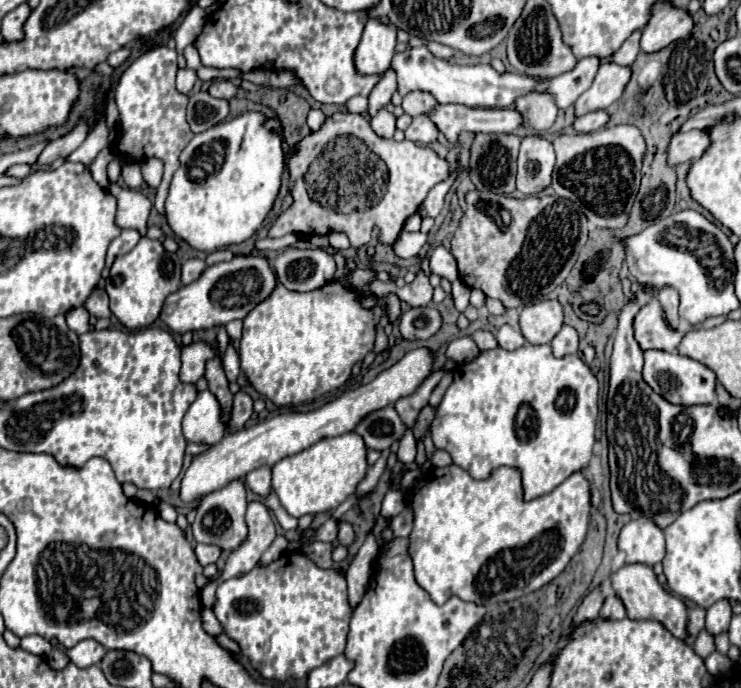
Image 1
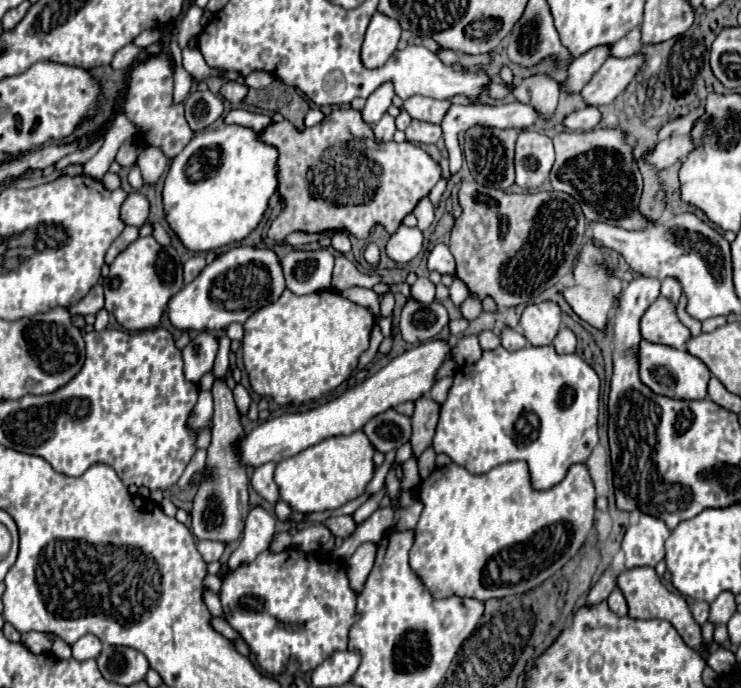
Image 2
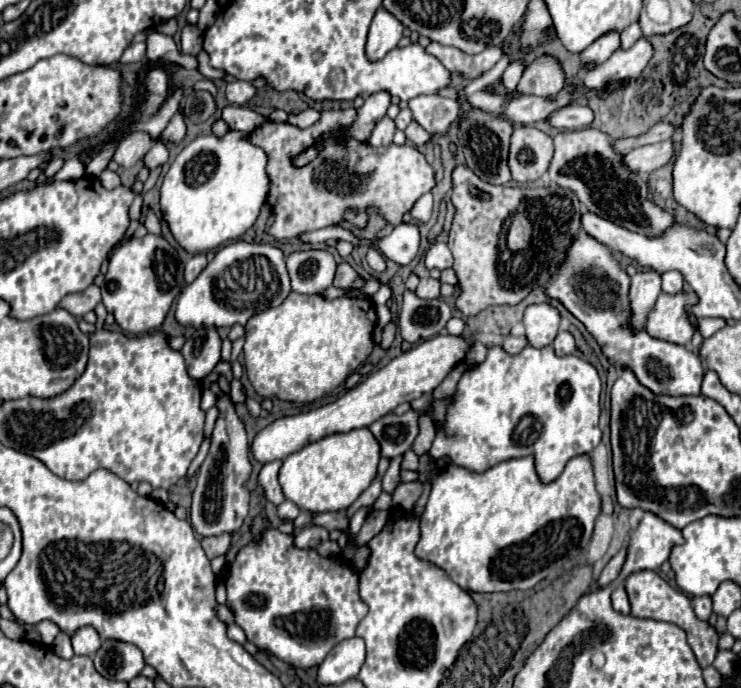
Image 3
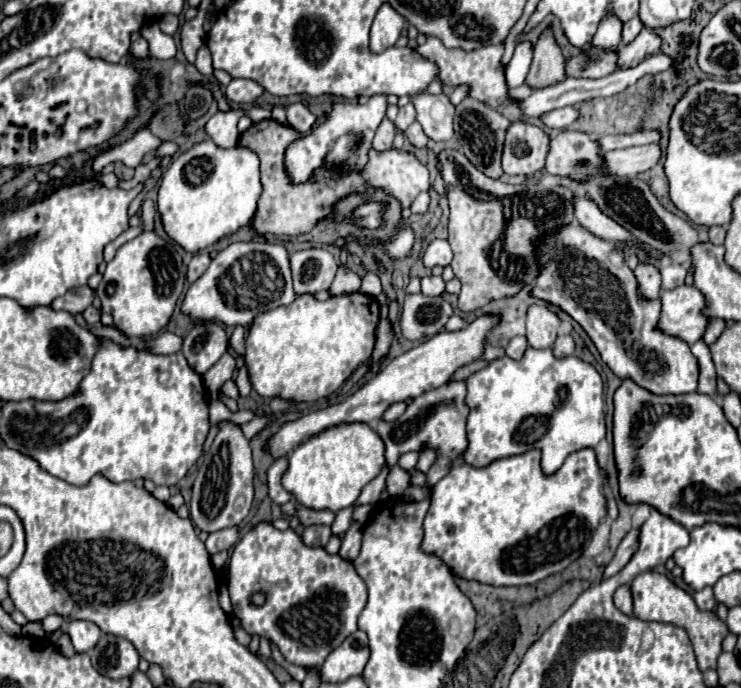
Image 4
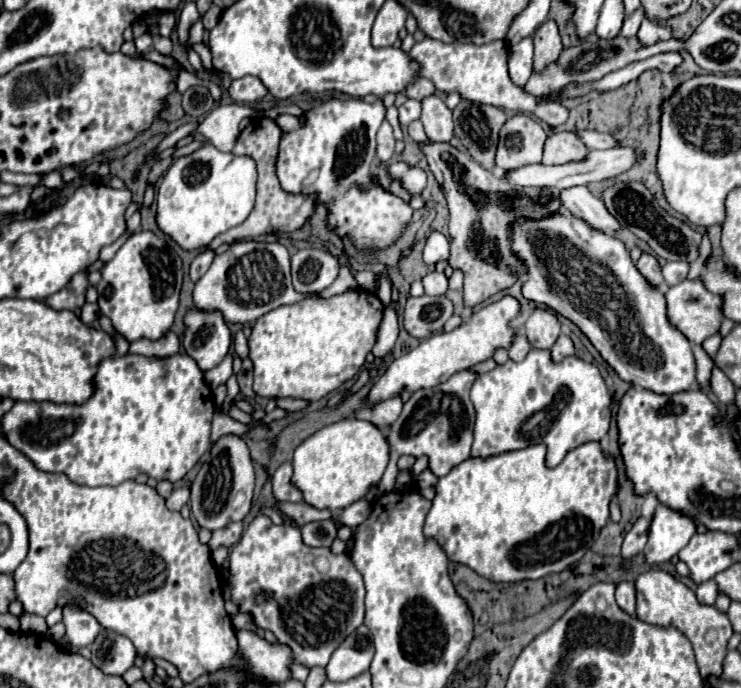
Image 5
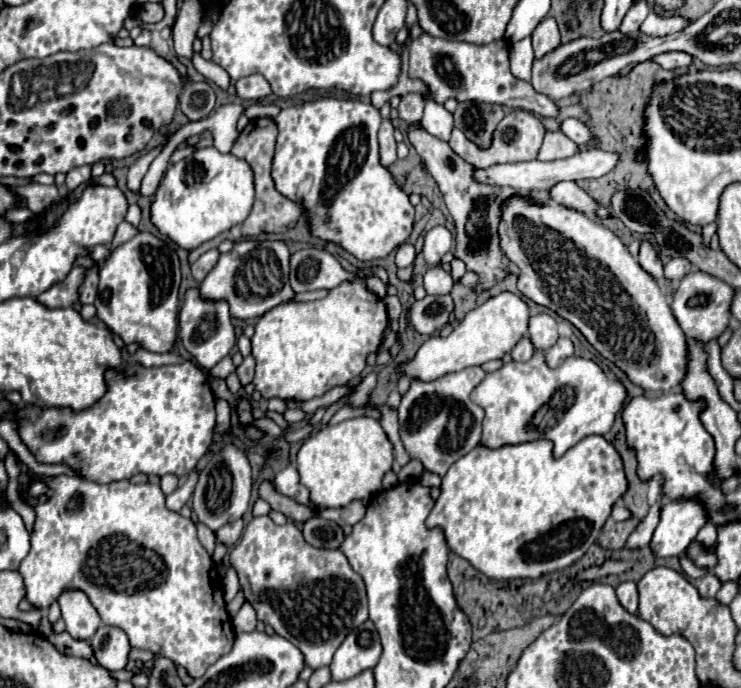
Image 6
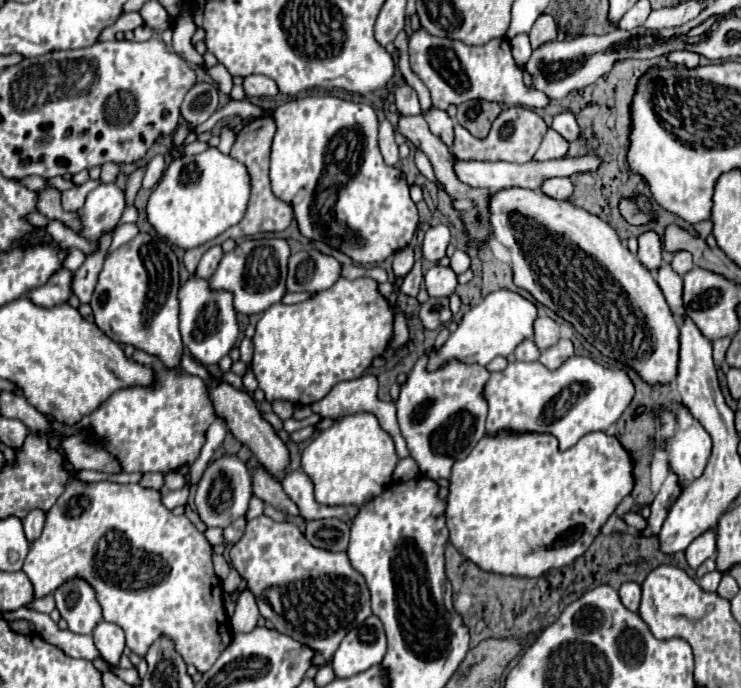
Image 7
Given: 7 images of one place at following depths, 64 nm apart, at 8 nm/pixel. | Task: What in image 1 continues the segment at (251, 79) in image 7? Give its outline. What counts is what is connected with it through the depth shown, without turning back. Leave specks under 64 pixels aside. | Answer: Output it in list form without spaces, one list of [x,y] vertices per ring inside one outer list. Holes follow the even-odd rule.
[[[222,80],[222,82],[212,82],[212,84],[210,84],[210,88],[208,88],[208,92],[210,92],[212,96],[232,100],[232,98],[236,96],[236,92],[238,92],[238,86],[236,86],[236,84],[232,84],[230,80]]]

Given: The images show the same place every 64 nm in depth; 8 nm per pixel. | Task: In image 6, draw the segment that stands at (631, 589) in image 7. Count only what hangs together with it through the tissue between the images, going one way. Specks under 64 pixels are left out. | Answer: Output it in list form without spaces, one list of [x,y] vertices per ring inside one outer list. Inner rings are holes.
[[[622,582],[622,584],[616,588],[616,594],[618,594],[620,604],[622,604],[630,614],[636,614],[636,610],[638,610],[638,588],[636,588],[636,582]]]

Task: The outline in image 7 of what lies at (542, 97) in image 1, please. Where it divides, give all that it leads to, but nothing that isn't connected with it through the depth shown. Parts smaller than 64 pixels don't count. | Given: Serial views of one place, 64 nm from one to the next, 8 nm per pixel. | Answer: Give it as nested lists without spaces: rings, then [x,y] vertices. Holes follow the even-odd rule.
[[[540,14],[530,30],[532,48],[538,48],[540,44],[544,44],[544,40],[556,40],[556,22],[550,14]]]

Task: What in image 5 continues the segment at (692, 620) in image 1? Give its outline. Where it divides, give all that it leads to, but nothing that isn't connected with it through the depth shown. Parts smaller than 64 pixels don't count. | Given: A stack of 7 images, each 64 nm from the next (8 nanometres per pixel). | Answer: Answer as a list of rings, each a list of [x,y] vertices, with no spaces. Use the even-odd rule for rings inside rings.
[[[706,580],[706,582],[698,584],[696,596],[698,596],[698,600],[700,600],[702,604],[714,604],[714,600],[716,600],[716,596],[718,596],[718,586],[716,586],[716,582],[714,582],[714,580]]]

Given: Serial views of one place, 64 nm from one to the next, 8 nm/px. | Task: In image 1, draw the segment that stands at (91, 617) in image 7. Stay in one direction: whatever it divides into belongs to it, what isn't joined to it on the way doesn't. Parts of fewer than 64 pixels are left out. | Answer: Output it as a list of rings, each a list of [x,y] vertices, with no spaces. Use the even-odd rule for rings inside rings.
[[[86,638],[82,642],[78,642],[74,648],[68,650],[68,658],[78,666],[78,668],[86,668],[88,664],[98,664],[104,656],[104,646],[98,644],[92,638]]]

